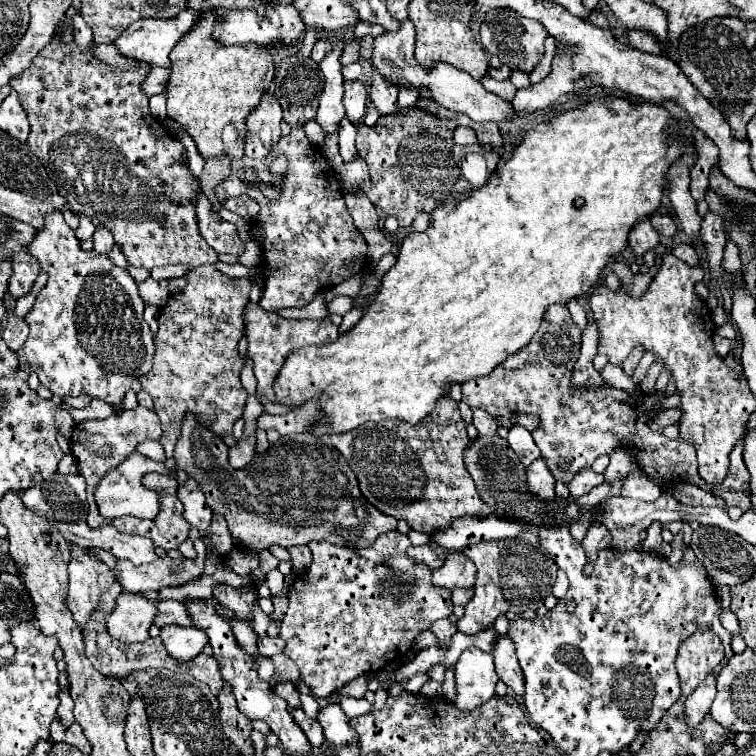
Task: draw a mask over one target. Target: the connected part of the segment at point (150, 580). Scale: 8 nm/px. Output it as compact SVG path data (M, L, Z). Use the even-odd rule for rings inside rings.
M196 539L194 546L197 559L187 561L175 561L171 557L165 557L157 559L155 563L135 567L127 559L117 559L113 567L113 577L129 593L149 593L159 591L165 585L189 583L191 579L201 577L206 557L206 547L201 539Z

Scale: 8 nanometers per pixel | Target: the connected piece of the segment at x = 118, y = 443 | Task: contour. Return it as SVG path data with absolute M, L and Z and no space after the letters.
M145 407L121 411L121 413L115 413L107 419L87 419L87 421L75 425L73 435L71 435L71 453L79 465L81 477L85 477L85 481L87 481L87 503L89 503L87 525L91 529L99 529L103 525L109 525L109 519L99 515L99 507L97 507L95 495L93 495L99 481L105 477L105 473L109 469L115 469L117 465L121 465L131 455L131 451L135 451L135 447L141 441L159 439L159 437L161 437L161 425L159 425L157 413L151 409L145 409Z

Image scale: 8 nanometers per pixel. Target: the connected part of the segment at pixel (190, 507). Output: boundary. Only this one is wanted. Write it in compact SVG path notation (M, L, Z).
M189 479L189 481L185 483L185 487L179 489L177 497L179 497L179 501L181 501L183 507L185 507L185 511L183 511L185 521L187 521L191 527L195 527L195 529L207 531L213 513L209 511L207 503L205 503L205 497L201 495L201 491L197 491L197 485L193 483L193 479Z

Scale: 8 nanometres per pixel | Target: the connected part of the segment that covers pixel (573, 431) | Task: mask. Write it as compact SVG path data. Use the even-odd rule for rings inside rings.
M553 305L545 313L541 327L525 349L499 363L487 377L471 379L463 385L463 401L475 409L481 407L493 417L507 413L535 413L541 419L533 439L541 449L541 455L551 467L553 477L569 481L579 469L591 467L599 455L609 455L613 447L629 447L635 455L641 453L641 469L663 489L675 481L691 481L717 497L723 497L727 505L737 505L743 511L751 507L749 501L749 471L743 463L743 443L739 441L729 459L729 475L719 485L709 485L697 471L697 453L691 443L669 441L663 433L649 431L649 421L655 417L659 405L651 395L629 395L613 387L599 387L589 391L569 391L569 379L573 363L577 361L581 347L581 331L569 315L567 307ZM635 411L643 417L635 417ZM559 459L569 461L569 471L559 469Z

